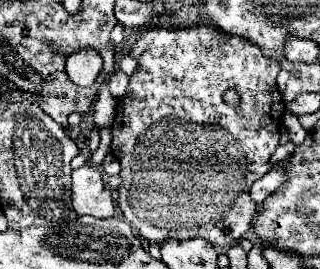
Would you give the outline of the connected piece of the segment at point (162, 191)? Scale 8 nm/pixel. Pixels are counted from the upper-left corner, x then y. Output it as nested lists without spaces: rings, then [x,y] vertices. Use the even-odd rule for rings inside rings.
[[[192,25],[192,27],[152,27],[146,29],[142,33],[142,37],[132,45],[130,55],[136,57],[138,67],[136,71],[130,75],[130,87],[124,93],[124,97],[118,101],[116,107],[116,117],[114,117],[114,127],[112,127],[112,153],[120,159],[122,163],[122,187],[120,187],[120,195],[118,195],[118,207],[124,213],[124,219],[148,241],[158,241],[162,243],[164,239],[192,239],[192,237],[204,237],[206,241],[210,241],[216,248],[228,248],[230,243],[242,239],[246,235],[246,231],[250,229],[252,217],[256,215],[256,203],[250,199],[250,185],[260,179],[266,171],[270,171],[270,155],[274,153],[274,149],[278,147],[278,139],[280,139],[280,125],[282,125],[282,113],[284,113],[284,101],[280,91],[276,89],[276,77],[280,71],[280,63],[274,57],[266,57],[262,55],[260,47],[256,47],[254,43],[248,43],[246,39],[236,39],[230,37],[228,41],[222,41],[222,35],[218,35],[218,27],[214,25]],[[234,87],[240,97],[242,103],[240,107],[228,107],[222,101],[222,93]]]

